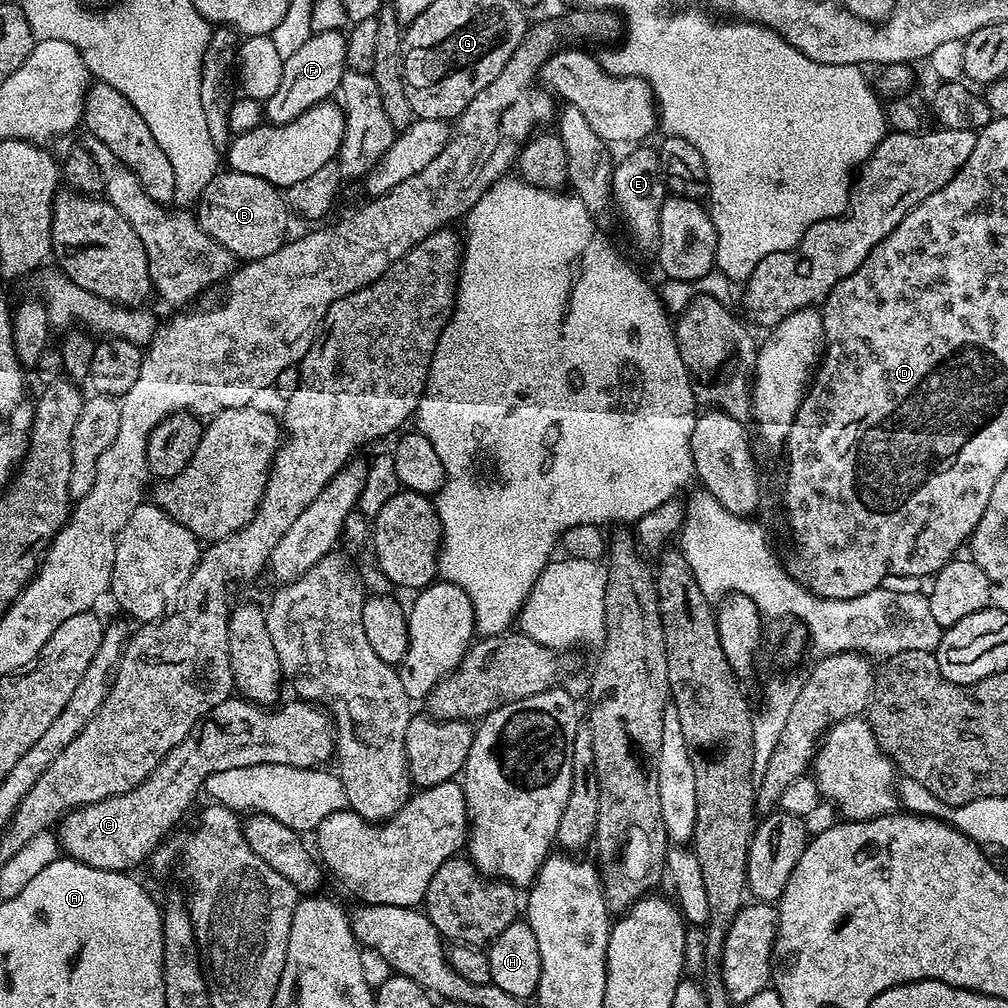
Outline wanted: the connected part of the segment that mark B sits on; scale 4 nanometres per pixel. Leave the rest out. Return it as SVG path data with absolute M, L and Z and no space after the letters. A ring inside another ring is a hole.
M231 170L217 171L216 177L202 190L200 199L194 208L196 221L226 250L230 250L237 261L247 262L266 258L274 254L286 242L288 232L288 214L290 207L281 189L272 185L266 178L258 178L251 174L242 174Z

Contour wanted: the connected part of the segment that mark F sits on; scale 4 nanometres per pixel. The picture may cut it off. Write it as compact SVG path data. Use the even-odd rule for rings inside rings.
M343 31L317 32L300 47L297 52L290 54L282 66L282 82L278 90L263 101L264 115L270 125L288 124L300 114L305 114L312 106L327 101L337 95L340 79L346 71L347 35Z

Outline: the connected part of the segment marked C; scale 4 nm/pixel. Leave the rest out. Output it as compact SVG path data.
M243 698L223 700L160 759L160 765L137 788L65 812L54 828L61 853L91 868L131 873L161 847L163 836L183 818L196 791L205 787L211 775L259 764L327 765L334 756L334 724L328 713L299 698L283 704L267 708Z

